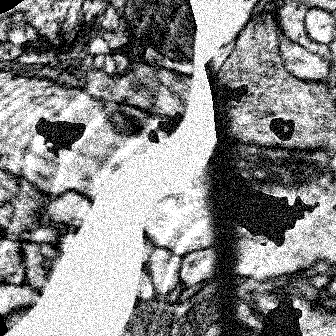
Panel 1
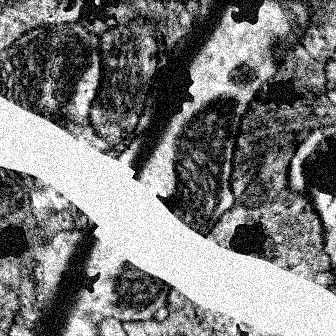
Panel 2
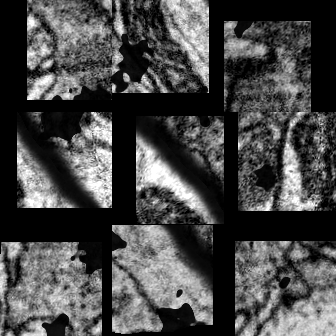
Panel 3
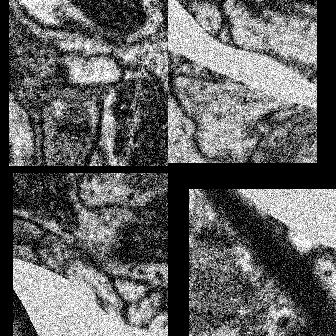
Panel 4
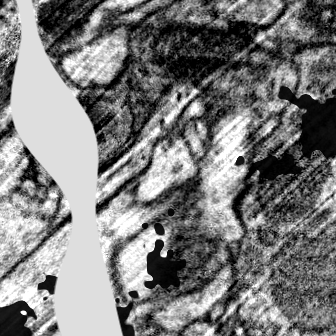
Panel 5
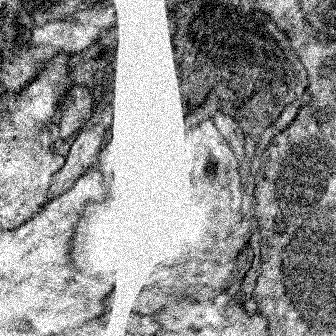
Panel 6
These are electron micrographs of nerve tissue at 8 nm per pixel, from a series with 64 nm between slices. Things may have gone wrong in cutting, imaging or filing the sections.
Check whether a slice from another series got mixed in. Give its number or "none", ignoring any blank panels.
none

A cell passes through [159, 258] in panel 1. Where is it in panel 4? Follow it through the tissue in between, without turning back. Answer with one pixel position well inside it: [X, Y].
[137, 315]

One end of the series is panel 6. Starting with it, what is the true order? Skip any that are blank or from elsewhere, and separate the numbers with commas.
6, 5, 4, 3, 2, 1

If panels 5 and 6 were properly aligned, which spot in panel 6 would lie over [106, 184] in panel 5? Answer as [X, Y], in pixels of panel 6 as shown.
[81, 151]

